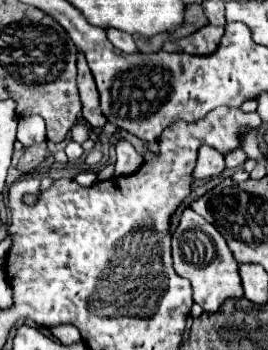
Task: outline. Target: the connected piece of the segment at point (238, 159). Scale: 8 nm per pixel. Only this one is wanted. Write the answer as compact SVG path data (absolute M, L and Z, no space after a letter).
M234 149L234 151L224 155L224 161L226 161L228 169L234 169L234 167L240 167L246 161L246 155L244 155L242 149Z

